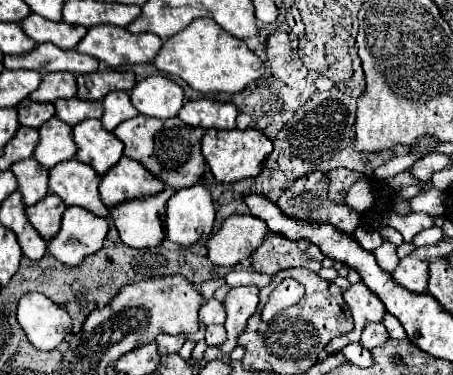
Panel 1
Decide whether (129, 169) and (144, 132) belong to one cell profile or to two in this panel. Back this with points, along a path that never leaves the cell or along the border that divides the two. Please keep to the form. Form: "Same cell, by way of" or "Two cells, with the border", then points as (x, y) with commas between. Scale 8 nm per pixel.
Two cells, with the border (123, 155), (141, 162), (154, 176), (160, 178), (165, 186)

